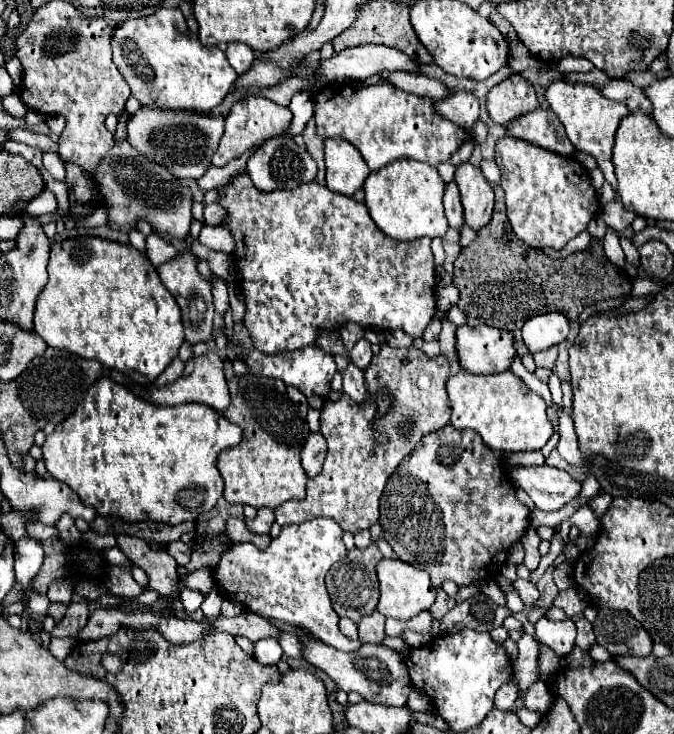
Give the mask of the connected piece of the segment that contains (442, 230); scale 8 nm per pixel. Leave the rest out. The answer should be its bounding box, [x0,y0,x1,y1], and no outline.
[365,159,449,241]

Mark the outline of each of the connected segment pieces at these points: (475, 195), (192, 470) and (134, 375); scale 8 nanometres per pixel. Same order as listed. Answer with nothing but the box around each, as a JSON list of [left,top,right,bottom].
[[455,161,493,229],[41,377,243,525],[33,237,183,385]]

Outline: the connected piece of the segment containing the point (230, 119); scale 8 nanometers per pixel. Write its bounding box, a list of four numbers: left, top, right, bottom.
[213,95,293,167]

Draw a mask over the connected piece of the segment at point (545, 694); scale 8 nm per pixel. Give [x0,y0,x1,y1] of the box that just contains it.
[523,681,553,715]

